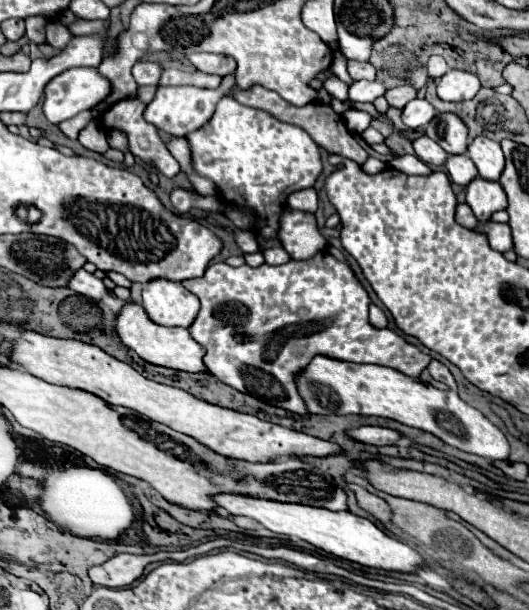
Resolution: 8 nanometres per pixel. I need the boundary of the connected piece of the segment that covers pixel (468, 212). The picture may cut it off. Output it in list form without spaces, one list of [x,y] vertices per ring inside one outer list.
[[[466,203],[456,207],[456,221],[458,221],[462,227],[466,227],[466,229],[474,229],[474,227],[478,225],[478,221],[476,221],[472,209],[470,209]]]

